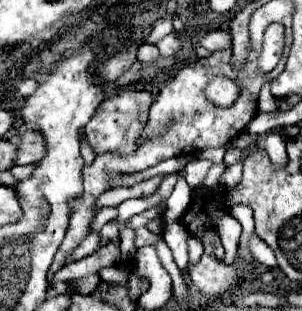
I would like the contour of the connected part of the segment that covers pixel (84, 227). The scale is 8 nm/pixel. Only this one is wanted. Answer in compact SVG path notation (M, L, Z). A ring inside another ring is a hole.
M224 48L224 50L218 50L206 58L198 58L190 64L186 64L182 70L176 72L174 78L170 78L164 88L160 90L160 94L156 96L152 108L150 108L150 118L148 118L148 128L146 128L146 134L150 136L148 142L140 142L138 144L138 152L132 154L132 156L118 156L118 154L102 154L102 156L96 156L96 160L90 164L90 166L84 166L84 194L80 198L76 198L72 202L72 220L70 220L70 226L68 226L68 232L66 232L66 238L50 266L50 278L56 270L62 268L64 260L66 260L66 254L76 248L86 236L88 236L88 230L90 230L90 222L92 222L92 208L94 208L94 202L96 198L108 190L108 174L112 172L140 172L140 170L146 170L150 166L156 166L158 162L166 160L166 158L176 158L176 156L182 156L182 154L192 154L192 152L200 152L200 150L206 150L210 146L224 146L228 144L234 136L238 136L246 124L252 120L254 112L256 112L256 106L258 106L258 92L262 88L264 82L277 78L284 70L285 61L281 59L272 72L261 75L254 69L254 65L257 65L258 58L256 58L256 64L252 64L252 68L248 72L244 72L242 68L240 71L234 69L232 64L232 48ZM214 75L228 76L229 78L236 78L240 84L242 84L242 96L240 100L228 108L228 110L222 110L222 108L216 108L214 104L210 104L204 96L204 86L208 82L208 78ZM168 120L174 120L174 124L170 126L170 130L166 130L162 136L158 136L158 130L168 122Z

